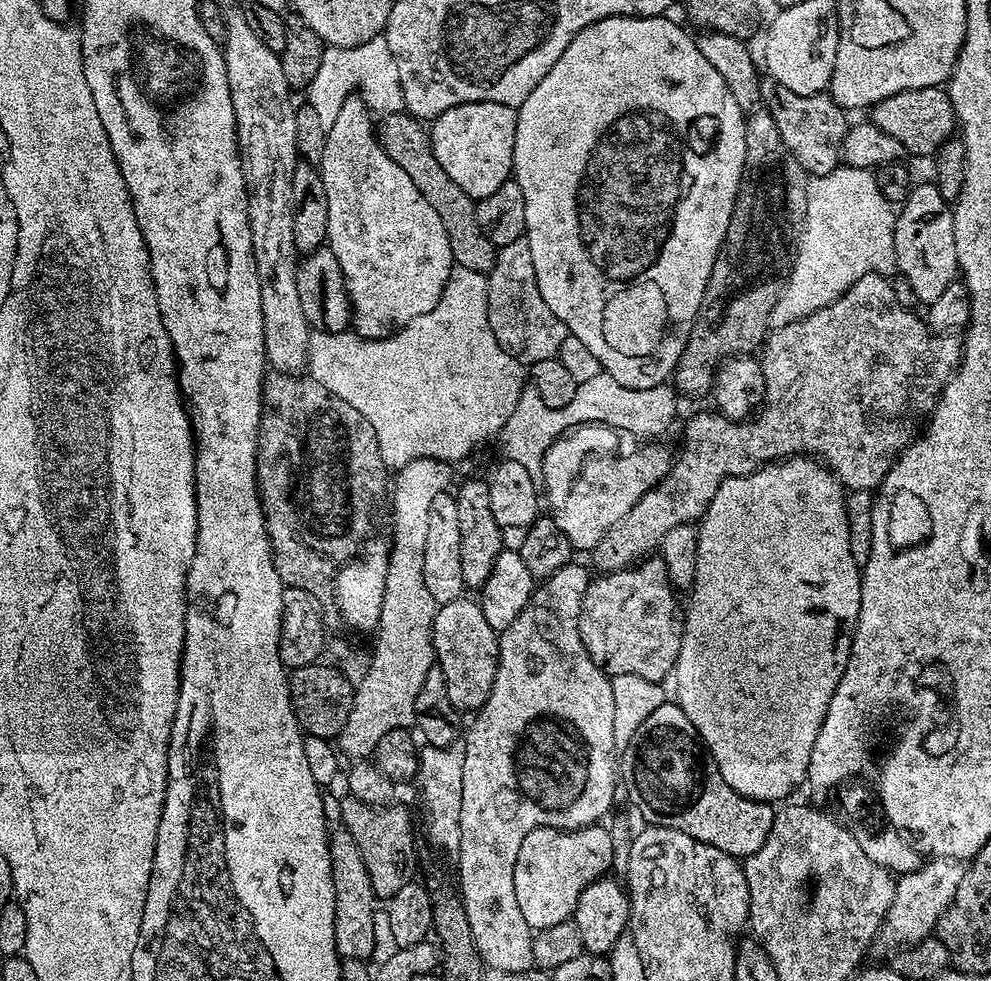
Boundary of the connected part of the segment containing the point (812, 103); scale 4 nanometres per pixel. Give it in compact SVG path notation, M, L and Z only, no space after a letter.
M765 75L760 82L760 99L763 107L774 118L774 123L782 134L782 142L794 154L809 177L830 174L841 163L841 148L844 135L850 129L845 109L841 108L831 95L817 94L803 96L800 92L786 90L773 76Z

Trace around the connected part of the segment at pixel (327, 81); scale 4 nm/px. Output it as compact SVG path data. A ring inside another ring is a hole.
M379 35L364 46L364 51L337 48L334 55L336 56L329 57L329 65L318 68L318 73L314 74L313 81L306 89L306 102L314 109L315 117L331 118L338 115L346 96L355 90L360 93L373 113L380 114L380 96L376 96L376 76L380 76L380 64L384 64L384 60L388 60L388 64L396 64L389 44ZM363 52L366 53L362 54ZM384 52L389 52L388 56L384 56Z

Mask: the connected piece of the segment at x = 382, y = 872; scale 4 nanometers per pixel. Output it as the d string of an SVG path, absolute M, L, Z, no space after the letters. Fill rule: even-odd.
M341 796L339 823L350 832L361 850L375 899L387 902L394 894L398 894L398 890L402 890L402 886L413 883L415 877L412 876L416 872L416 838L412 834L412 816L400 802L378 809L353 796Z

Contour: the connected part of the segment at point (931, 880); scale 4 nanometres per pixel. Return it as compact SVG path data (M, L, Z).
M932 858L921 863L918 870L903 873L896 880L894 902L890 902L888 913L884 916L882 927L878 933L879 939L881 941L884 939L888 944L896 944L895 946L911 946L919 942L919 940L925 940L927 936L933 935L936 930L936 923L940 921L940 916L946 910L946 906L950 906L950 902L962 882L964 870L965 865L961 861Z

